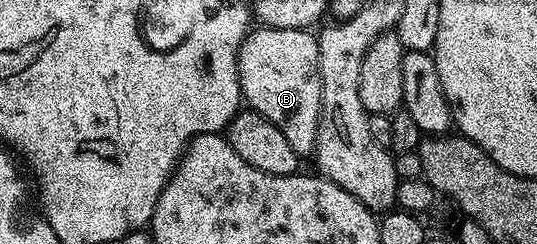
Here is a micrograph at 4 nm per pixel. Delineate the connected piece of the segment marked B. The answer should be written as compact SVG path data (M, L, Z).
M263 25L249 30L238 53L238 77L243 102L266 121L270 121L290 141L290 149L301 157L311 156L316 149L316 134L322 105L322 81L320 80L320 50L318 38L308 29L278 29Z

